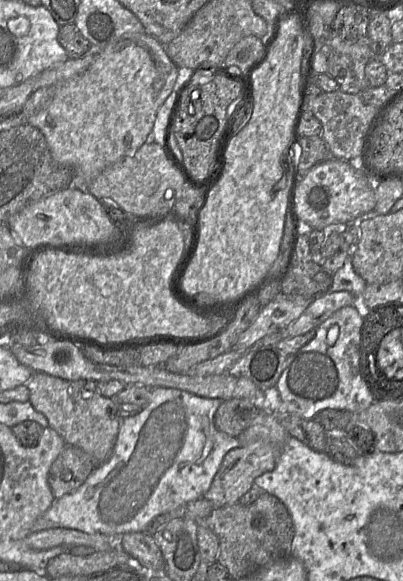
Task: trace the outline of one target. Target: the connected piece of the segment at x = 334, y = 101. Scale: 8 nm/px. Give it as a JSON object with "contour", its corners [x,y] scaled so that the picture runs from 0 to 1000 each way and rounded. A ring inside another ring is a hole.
{"contour":[[[846,155],[799,158],[779,169],[762,169],[759,188],[799,215],[797,236],[811,248],[821,269],[841,275],[883,279],[893,267],[898,241],[933,194],[933,184],[906,179],[888,162],[866,162]]]}

